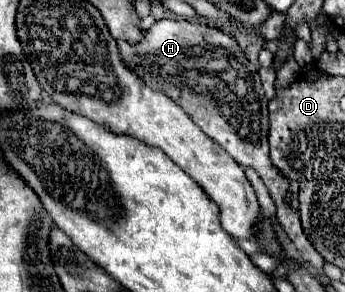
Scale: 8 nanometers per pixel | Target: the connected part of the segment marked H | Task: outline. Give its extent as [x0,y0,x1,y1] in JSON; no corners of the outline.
[117,19,323,271]

